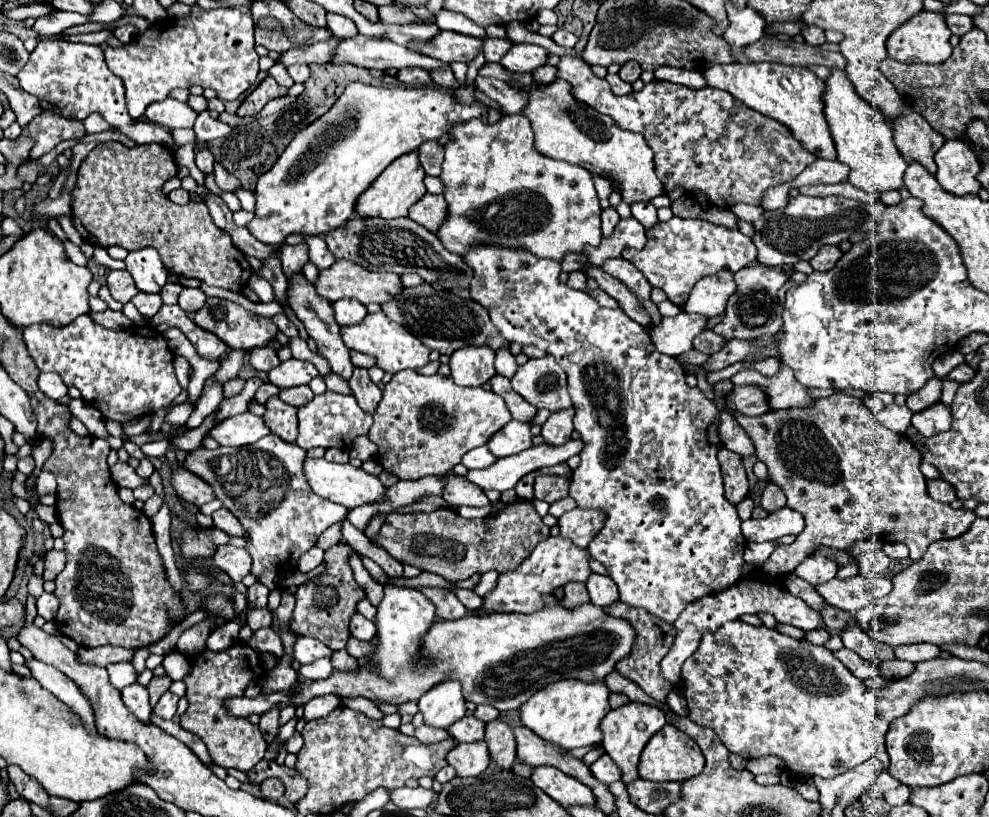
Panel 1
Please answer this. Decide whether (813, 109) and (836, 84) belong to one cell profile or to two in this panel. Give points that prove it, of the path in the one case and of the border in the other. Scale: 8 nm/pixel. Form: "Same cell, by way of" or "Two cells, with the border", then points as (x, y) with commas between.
Two cells, with the border (824, 81), (825, 90), (822, 98), (824, 103), (824, 114), (831, 132), (831, 137), (833, 138), (837, 150), (837, 159)

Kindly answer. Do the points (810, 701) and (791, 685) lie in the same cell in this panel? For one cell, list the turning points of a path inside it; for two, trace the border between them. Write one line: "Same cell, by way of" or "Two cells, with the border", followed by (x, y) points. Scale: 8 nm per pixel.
Same cell, by way of (800, 694)

